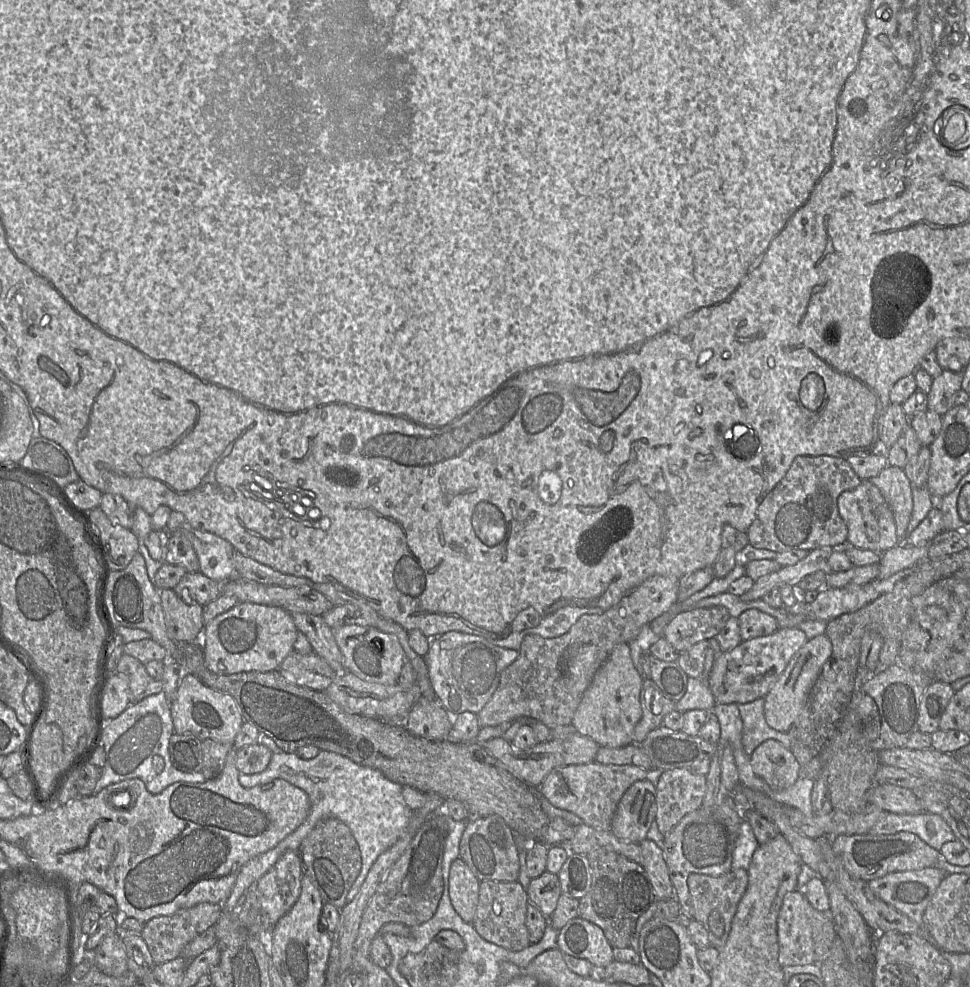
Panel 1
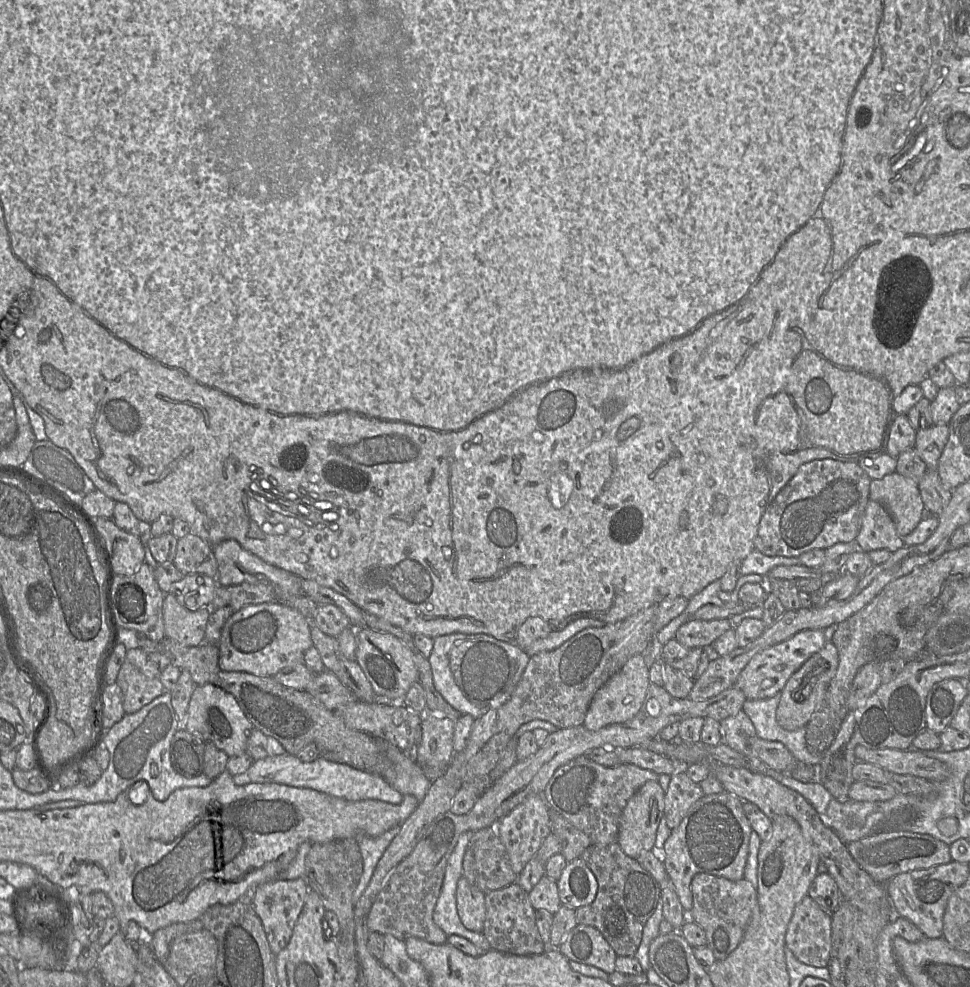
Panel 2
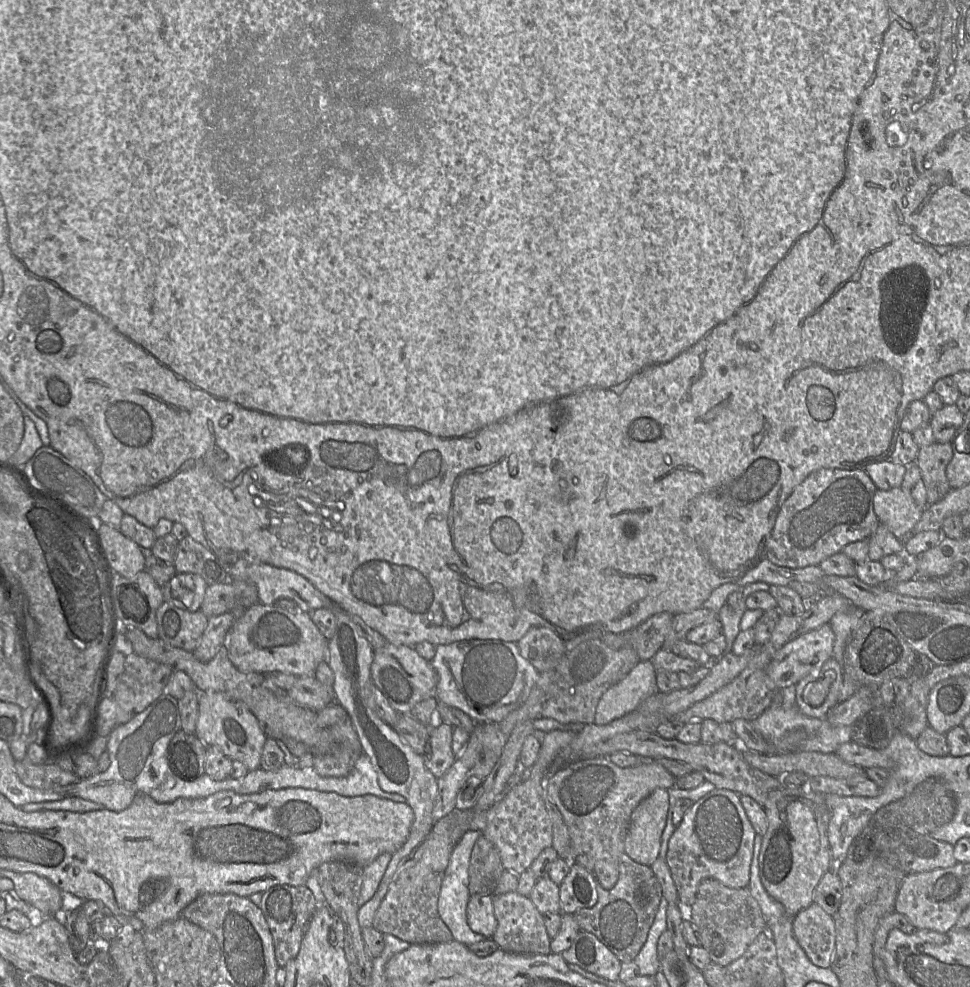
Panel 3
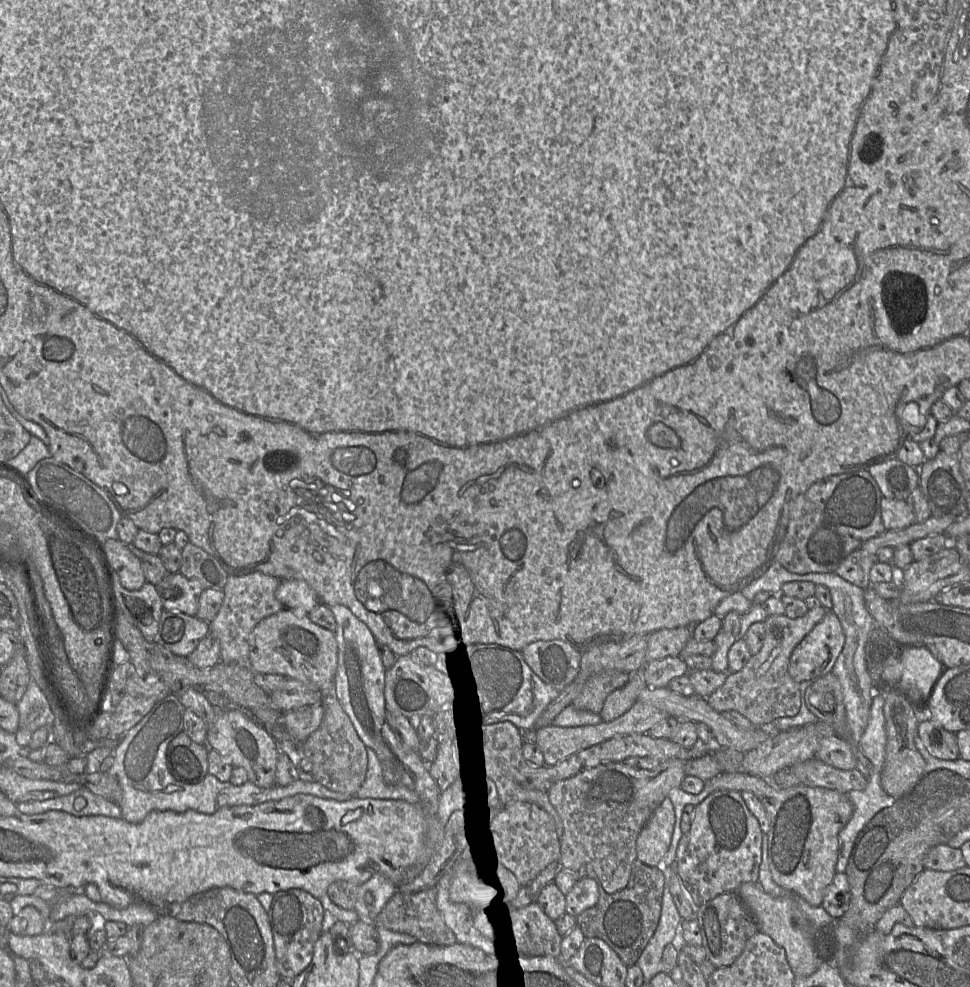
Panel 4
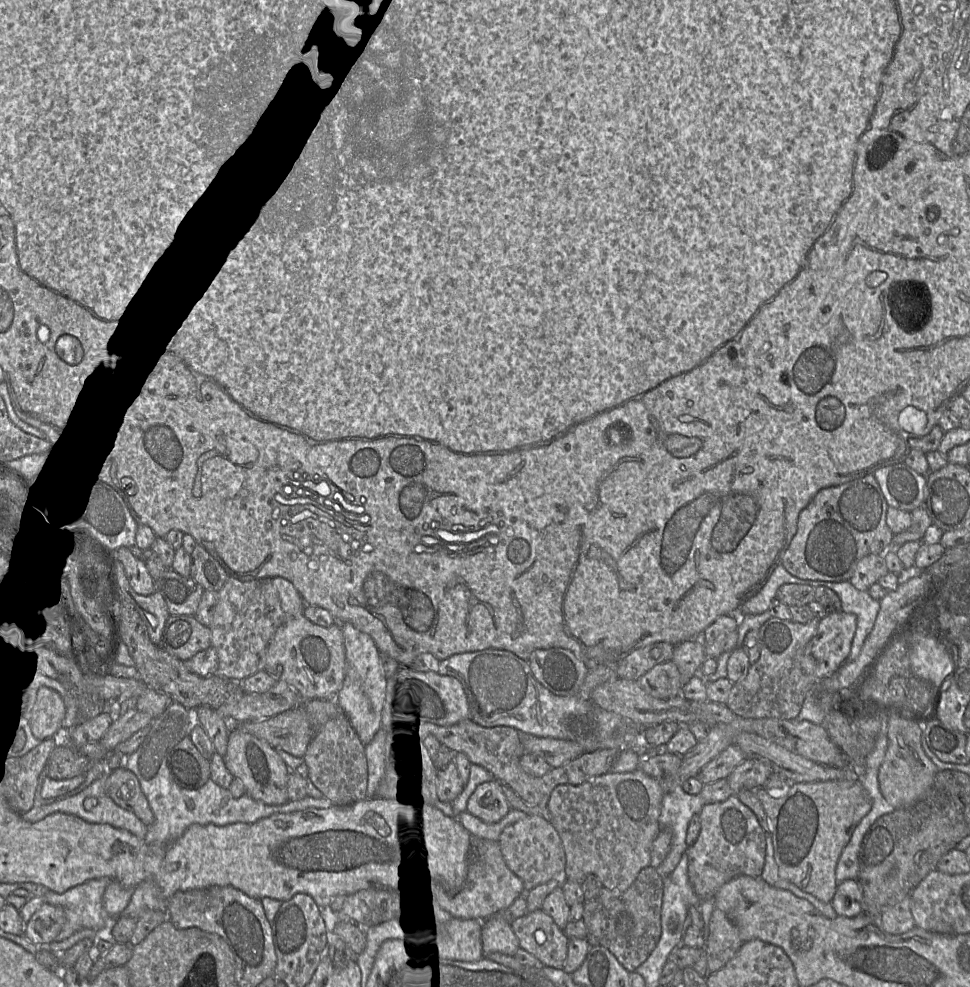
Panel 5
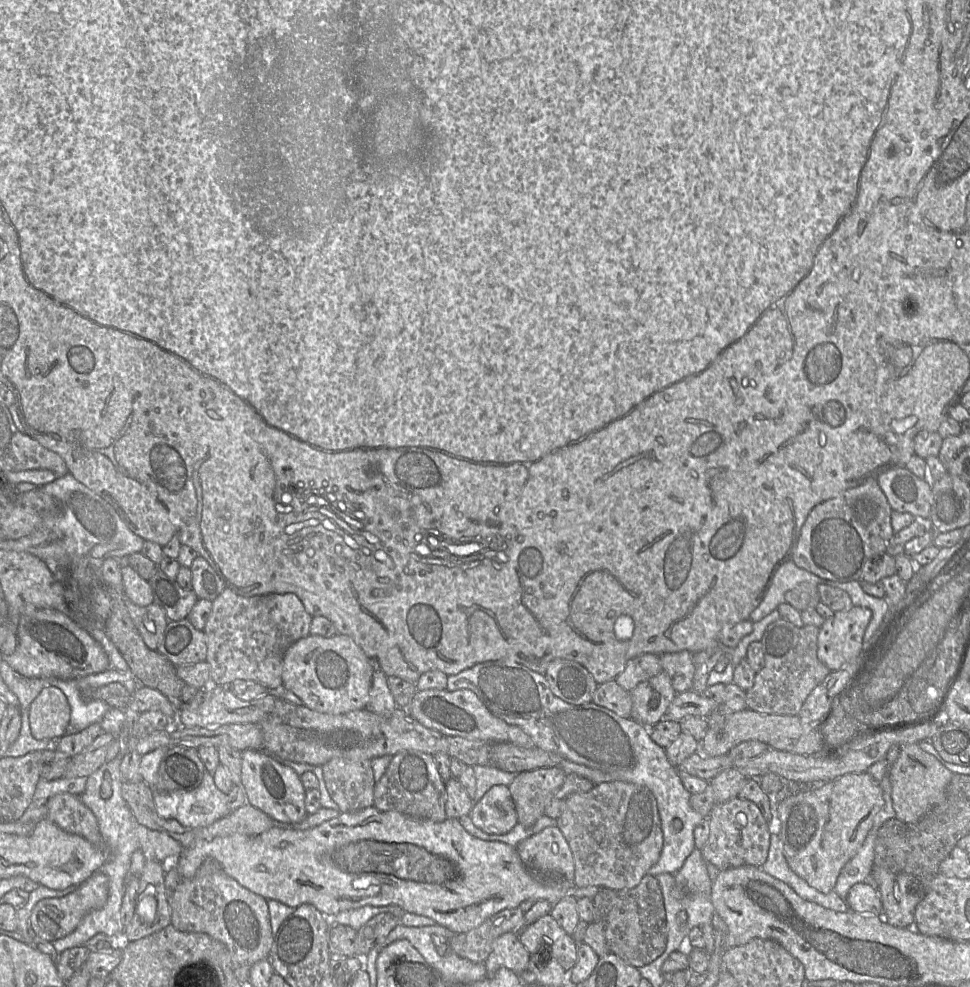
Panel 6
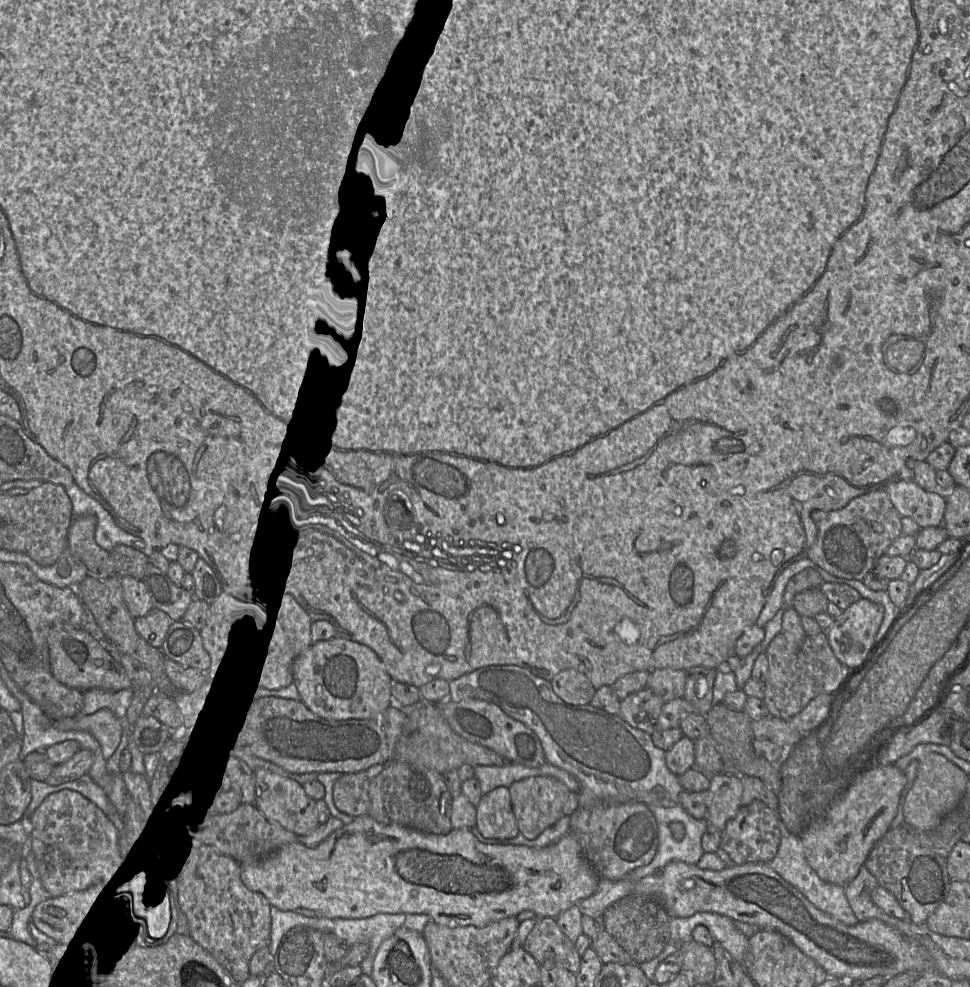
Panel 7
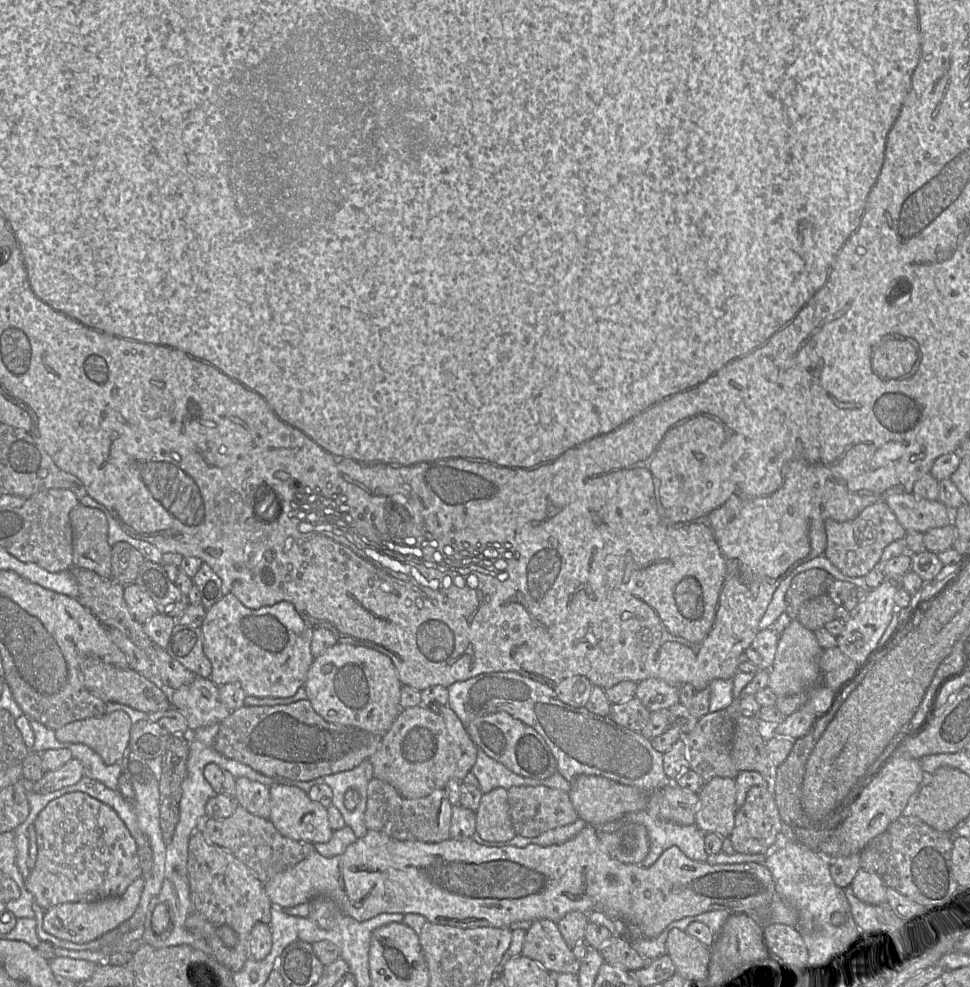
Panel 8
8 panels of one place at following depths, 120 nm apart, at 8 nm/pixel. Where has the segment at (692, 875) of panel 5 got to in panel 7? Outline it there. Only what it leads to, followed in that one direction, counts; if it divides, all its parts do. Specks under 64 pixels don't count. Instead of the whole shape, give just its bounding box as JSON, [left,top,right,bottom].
[719,800,782,865]

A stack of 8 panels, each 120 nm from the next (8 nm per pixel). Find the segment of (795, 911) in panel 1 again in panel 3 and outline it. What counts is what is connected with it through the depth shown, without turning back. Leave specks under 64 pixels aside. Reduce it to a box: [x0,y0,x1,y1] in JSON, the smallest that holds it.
[793,901,835,968]

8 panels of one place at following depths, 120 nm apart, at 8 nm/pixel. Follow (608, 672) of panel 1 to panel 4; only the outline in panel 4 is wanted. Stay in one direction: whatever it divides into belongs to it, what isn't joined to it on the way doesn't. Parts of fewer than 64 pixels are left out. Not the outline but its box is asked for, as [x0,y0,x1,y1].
[599,670,647,722]

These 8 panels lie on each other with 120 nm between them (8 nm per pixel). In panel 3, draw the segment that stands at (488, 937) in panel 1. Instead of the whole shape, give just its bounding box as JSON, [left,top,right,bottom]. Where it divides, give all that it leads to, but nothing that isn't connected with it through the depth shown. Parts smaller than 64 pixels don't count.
[492,891,551,954]

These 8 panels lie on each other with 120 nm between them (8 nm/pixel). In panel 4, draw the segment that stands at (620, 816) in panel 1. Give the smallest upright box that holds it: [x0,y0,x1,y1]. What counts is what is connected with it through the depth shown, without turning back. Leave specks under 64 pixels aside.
[636,797,675,866]

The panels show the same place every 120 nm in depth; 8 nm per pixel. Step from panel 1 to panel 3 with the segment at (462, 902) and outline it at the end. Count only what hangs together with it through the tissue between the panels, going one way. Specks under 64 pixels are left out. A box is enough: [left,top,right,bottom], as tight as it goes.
[467,895,497,939]

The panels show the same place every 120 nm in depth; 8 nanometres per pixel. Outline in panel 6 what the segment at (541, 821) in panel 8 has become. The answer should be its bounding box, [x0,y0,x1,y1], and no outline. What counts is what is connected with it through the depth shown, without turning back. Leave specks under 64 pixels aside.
[508,767,565,829]

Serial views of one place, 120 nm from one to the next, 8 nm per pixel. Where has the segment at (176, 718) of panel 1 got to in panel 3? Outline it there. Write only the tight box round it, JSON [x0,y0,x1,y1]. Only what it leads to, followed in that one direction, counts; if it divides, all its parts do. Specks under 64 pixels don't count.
[195,692,267,771]

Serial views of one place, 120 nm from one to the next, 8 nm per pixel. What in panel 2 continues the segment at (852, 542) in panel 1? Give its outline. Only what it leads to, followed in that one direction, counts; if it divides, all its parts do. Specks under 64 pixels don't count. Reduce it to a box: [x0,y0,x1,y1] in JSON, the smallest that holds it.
[854,499,904,553]

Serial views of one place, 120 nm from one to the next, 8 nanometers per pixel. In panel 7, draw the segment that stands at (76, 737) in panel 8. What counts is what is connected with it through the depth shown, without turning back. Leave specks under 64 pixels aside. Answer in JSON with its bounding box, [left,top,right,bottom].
[53,709,122,761]

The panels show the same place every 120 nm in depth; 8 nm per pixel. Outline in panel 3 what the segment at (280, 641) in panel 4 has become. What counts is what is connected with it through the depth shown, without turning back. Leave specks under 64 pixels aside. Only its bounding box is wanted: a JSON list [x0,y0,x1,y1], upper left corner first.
[226,602,328,677]

